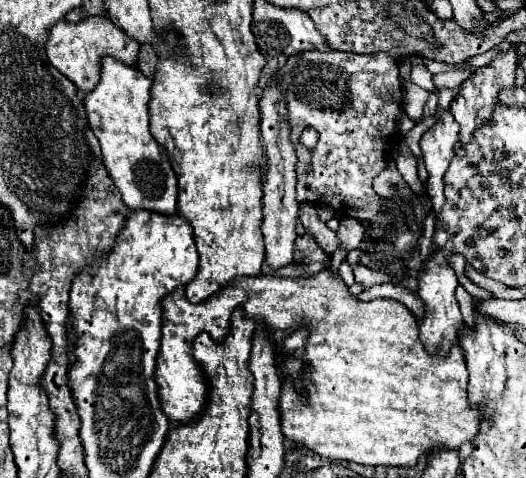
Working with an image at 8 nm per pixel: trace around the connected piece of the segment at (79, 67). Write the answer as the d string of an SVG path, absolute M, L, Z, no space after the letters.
M92 16L90 20L82 20L78 24L62 20L50 28L50 36L46 40L46 54L52 66L58 68L64 76L68 76L86 94L94 88L94 84L100 82L100 70L102 70L104 56L112 56L126 66L128 64L136 66L138 52L140 52L140 44L136 40L130 40L106 16Z

